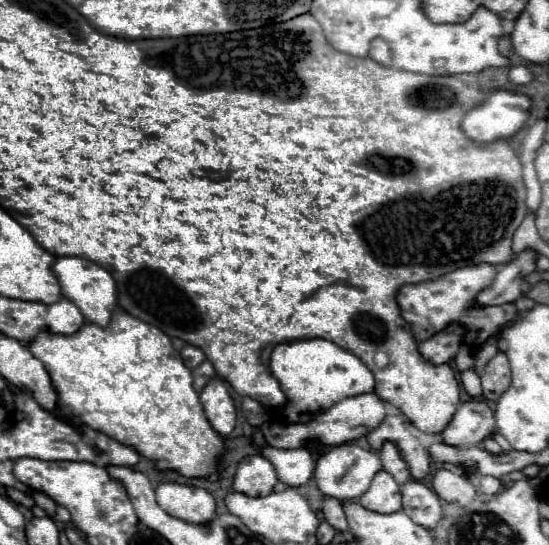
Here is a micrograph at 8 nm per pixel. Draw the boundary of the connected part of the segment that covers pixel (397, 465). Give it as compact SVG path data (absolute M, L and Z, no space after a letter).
M385 442L381 452L379 452L379 458L383 462L383 470L389 472L397 484L405 484L411 480L411 474L409 474L409 468L405 464L405 460L399 456L397 448L393 442Z

